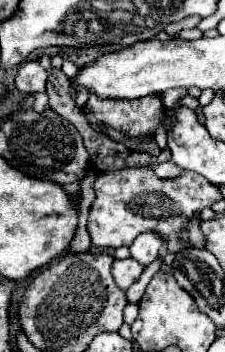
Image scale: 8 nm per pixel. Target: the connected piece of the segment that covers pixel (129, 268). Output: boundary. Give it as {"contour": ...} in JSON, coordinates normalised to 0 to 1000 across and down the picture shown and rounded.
{"contour":[[[542,736],[542,741],[507,741],[498,753],[498,781],[507,781],[507,798],[533,821],[569,821],[596,798],[613,798],[613,787],[631,781],[640,770],[640,753],[613,747],[613,741],[587,741],[578,736]]]}

